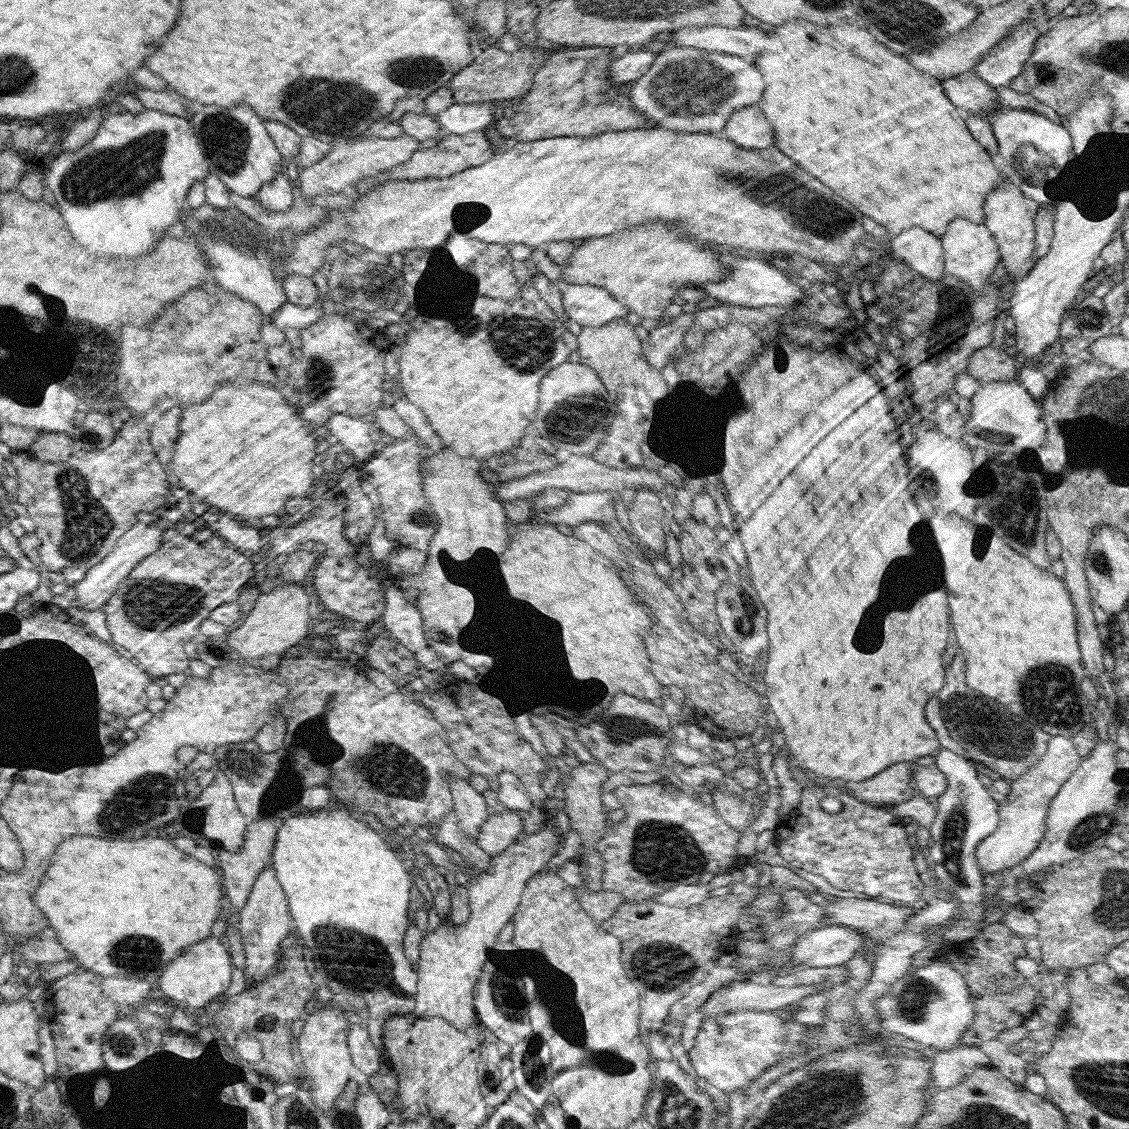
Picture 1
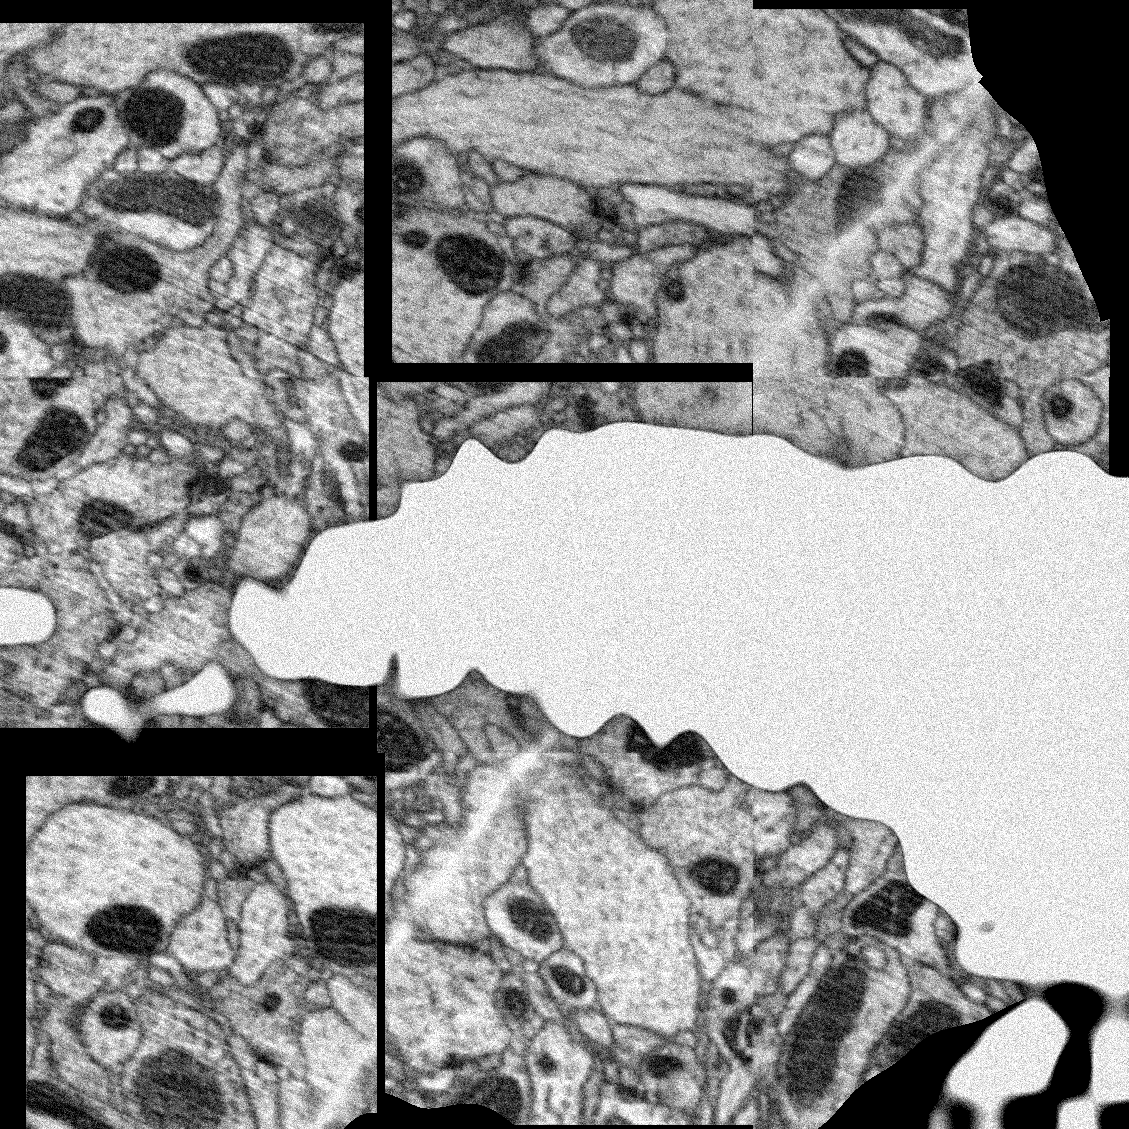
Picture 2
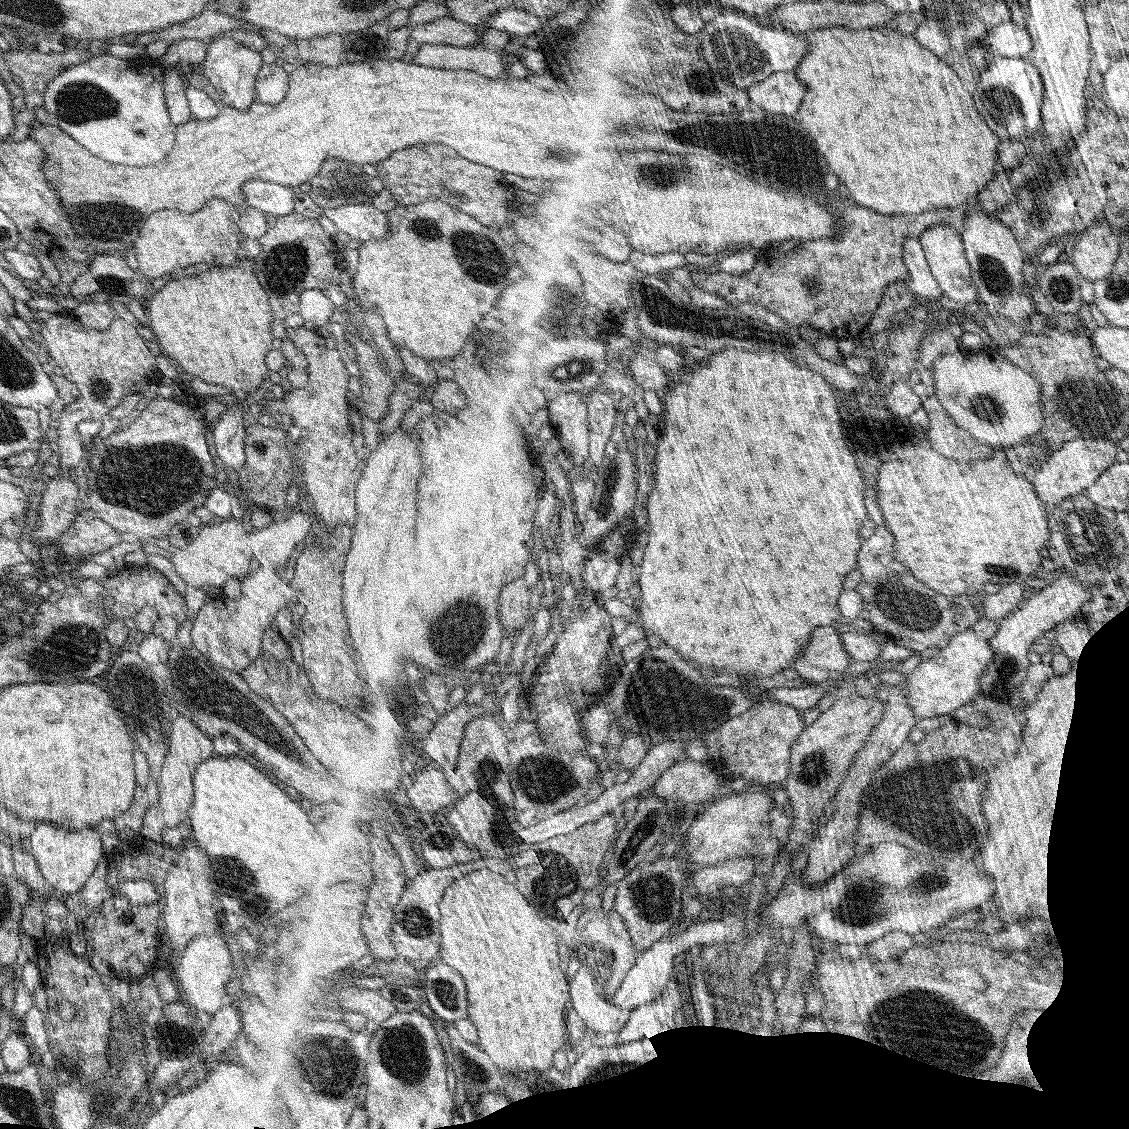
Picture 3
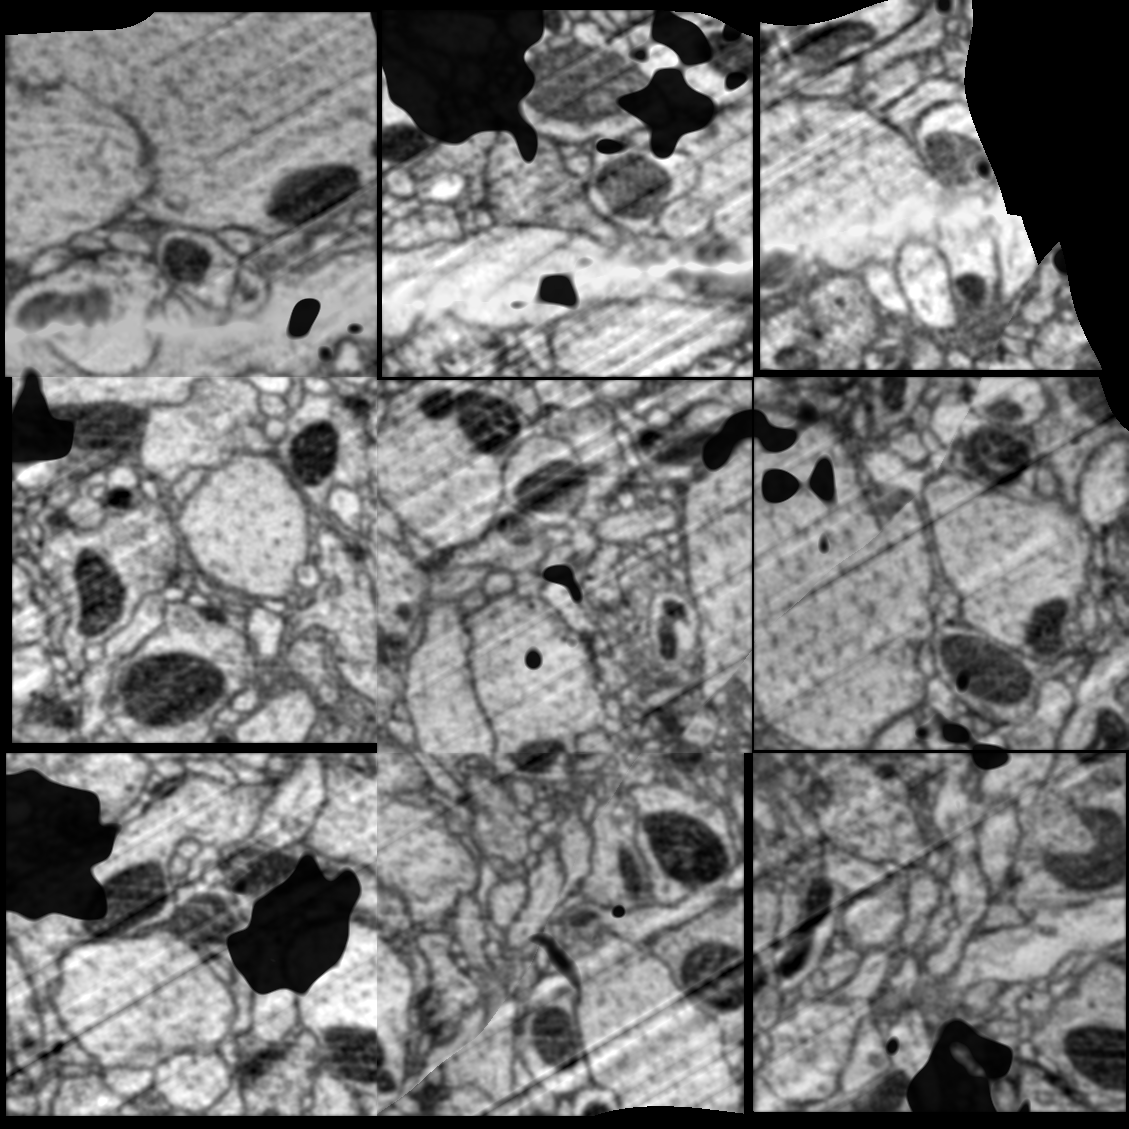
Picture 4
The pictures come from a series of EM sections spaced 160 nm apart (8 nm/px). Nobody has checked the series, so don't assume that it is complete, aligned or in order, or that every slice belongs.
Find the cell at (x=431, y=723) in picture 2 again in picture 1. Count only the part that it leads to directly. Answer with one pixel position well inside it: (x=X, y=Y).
(x=471, y=807)

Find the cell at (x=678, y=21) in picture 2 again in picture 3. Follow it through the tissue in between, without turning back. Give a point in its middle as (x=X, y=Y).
(x=898, y=127)

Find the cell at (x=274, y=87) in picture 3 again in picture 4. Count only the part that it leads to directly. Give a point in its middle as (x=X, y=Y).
(x=252, y=292)

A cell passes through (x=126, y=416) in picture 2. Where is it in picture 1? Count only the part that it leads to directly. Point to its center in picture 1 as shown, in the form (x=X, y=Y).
(x=144, y=538)

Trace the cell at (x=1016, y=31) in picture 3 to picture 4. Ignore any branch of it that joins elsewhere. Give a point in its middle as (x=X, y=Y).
(x=933, y=92)

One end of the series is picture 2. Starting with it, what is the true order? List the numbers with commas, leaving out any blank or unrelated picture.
2, 1, 4, 3

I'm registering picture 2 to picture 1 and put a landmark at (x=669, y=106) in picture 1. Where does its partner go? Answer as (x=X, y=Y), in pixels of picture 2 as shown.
(x=600, y=55)

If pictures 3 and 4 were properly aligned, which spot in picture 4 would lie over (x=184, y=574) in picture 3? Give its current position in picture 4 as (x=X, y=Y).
(x=224, y=776)

